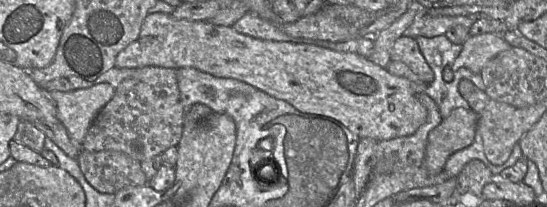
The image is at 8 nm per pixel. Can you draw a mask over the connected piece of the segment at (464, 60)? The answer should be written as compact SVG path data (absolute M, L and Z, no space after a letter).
M502 34L469 35L451 68L455 72L458 68L464 67L473 73L480 74L490 59L510 48L511 45L502 37Z

